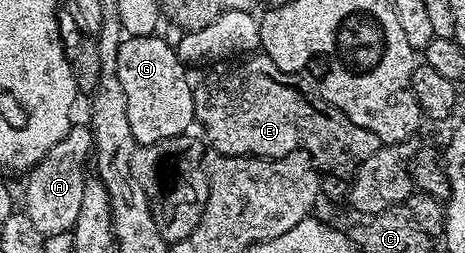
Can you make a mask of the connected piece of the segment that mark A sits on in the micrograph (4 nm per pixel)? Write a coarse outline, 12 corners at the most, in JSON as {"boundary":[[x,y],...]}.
{"boundary":[[84,123],[27,172],[23,211],[44,237],[79,218],[93,133]]}

